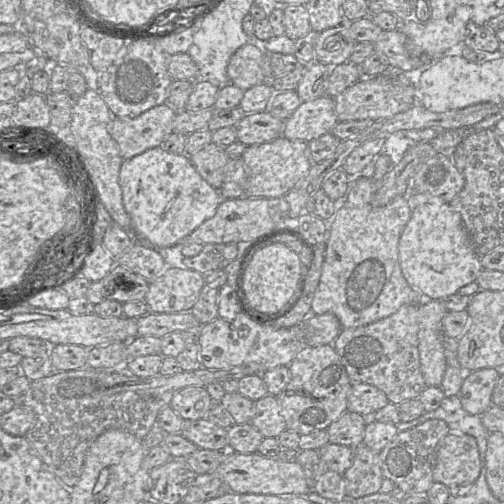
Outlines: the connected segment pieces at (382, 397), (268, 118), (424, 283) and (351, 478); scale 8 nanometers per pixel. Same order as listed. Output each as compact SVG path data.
M352 383L347 399L347 410L365 417L371 416L389 403L385 393L366 383Z
M267 111L247 113L236 125L237 140L246 146L272 141L283 136L285 120Z
M443 200L413 207L399 239L399 261L405 279L423 293L425 300L441 300L458 293L461 287L476 281L483 269L460 213Z
M362 444L354 449L352 465L343 473L346 498L357 499L380 491L384 476L379 452Z

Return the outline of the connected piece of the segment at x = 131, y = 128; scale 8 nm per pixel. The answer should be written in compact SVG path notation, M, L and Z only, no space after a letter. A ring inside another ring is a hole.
M163 103L135 118L113 117L110 134L117 143L122 158L129 159L160 146L173 132L176 114L177 111L169 104Z

